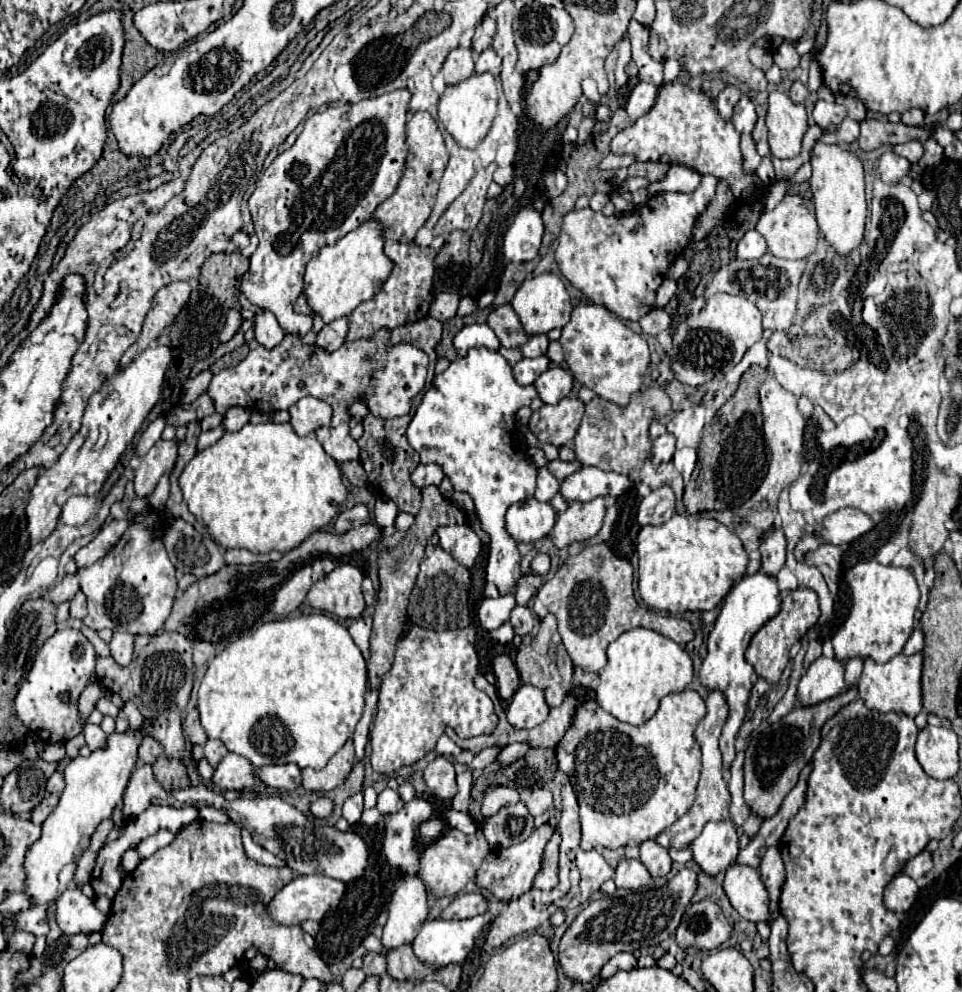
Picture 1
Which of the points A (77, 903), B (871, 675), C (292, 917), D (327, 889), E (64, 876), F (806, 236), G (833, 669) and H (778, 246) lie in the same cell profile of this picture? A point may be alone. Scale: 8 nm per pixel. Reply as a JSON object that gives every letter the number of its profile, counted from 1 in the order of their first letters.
{"A":1,"B":2,"C":3,"D":3,"E":4,"F":5,"G":6,"H":5}

